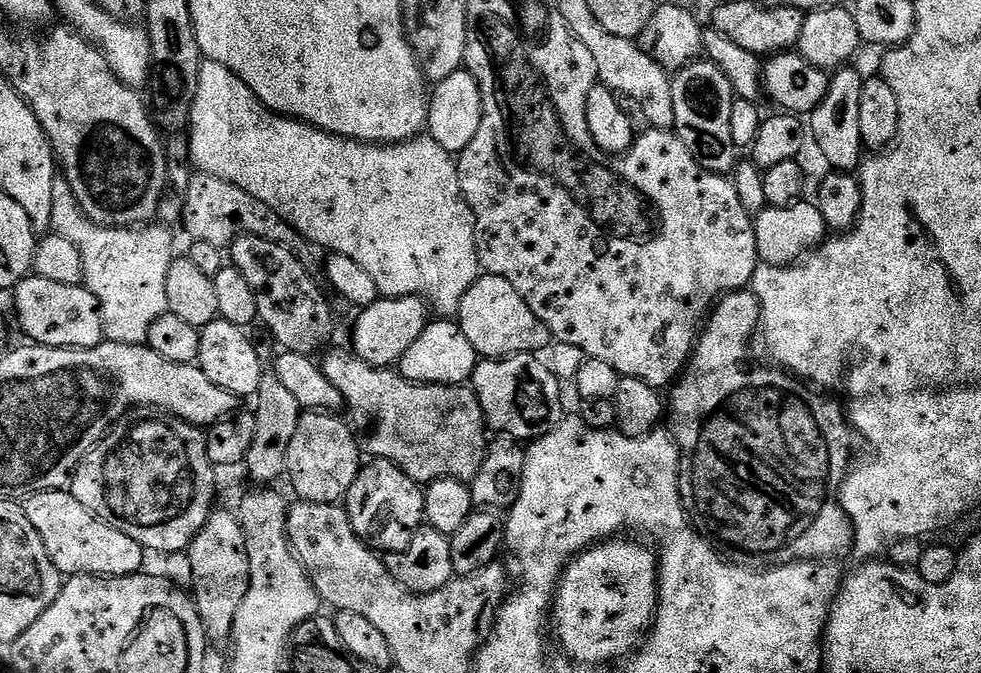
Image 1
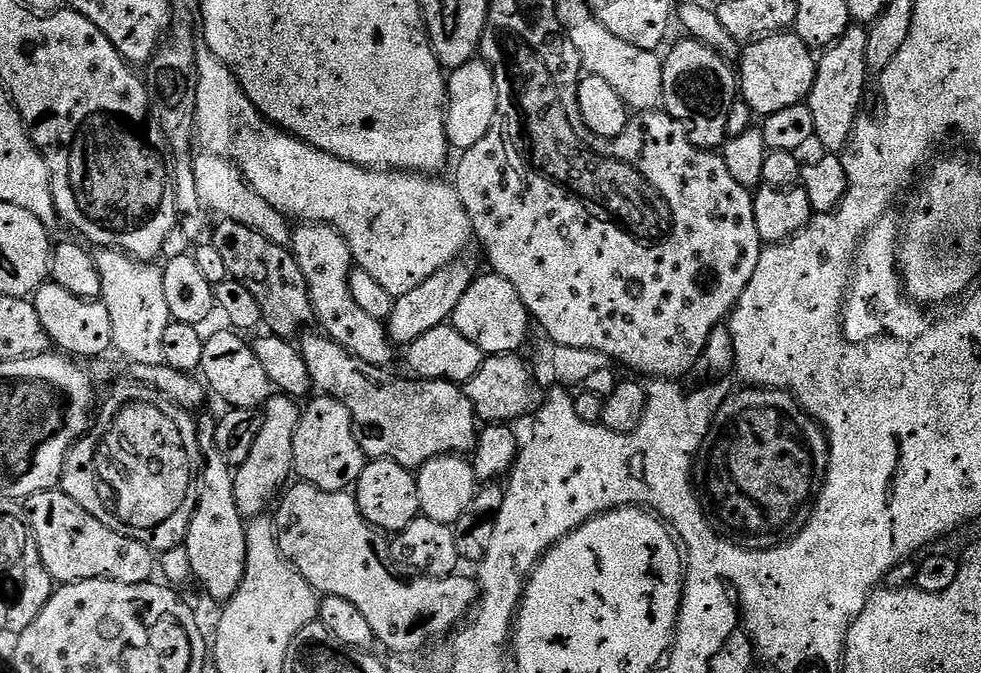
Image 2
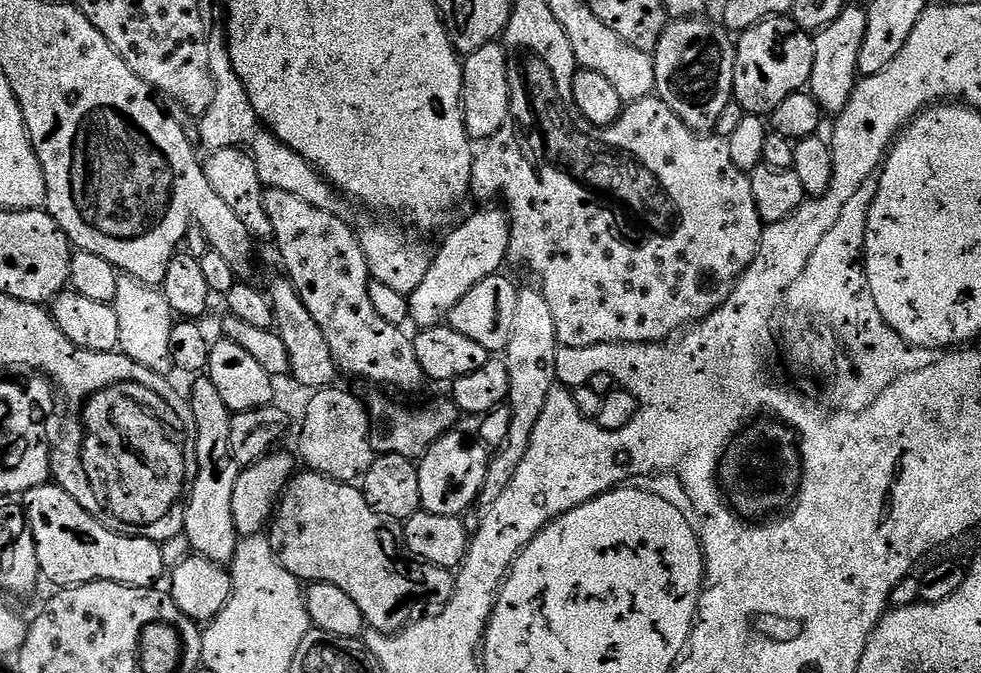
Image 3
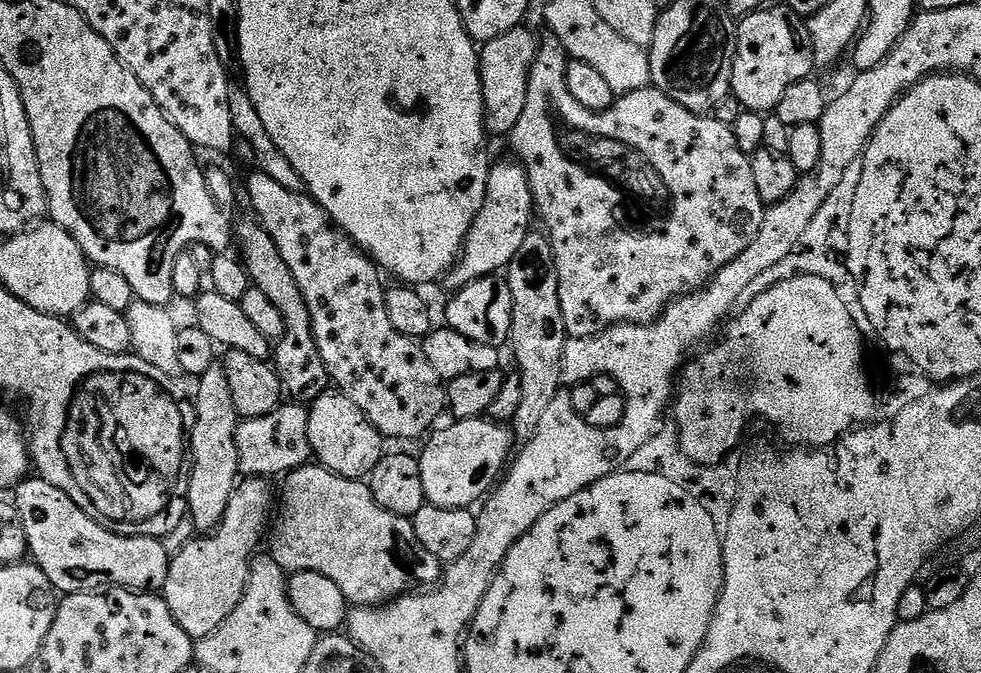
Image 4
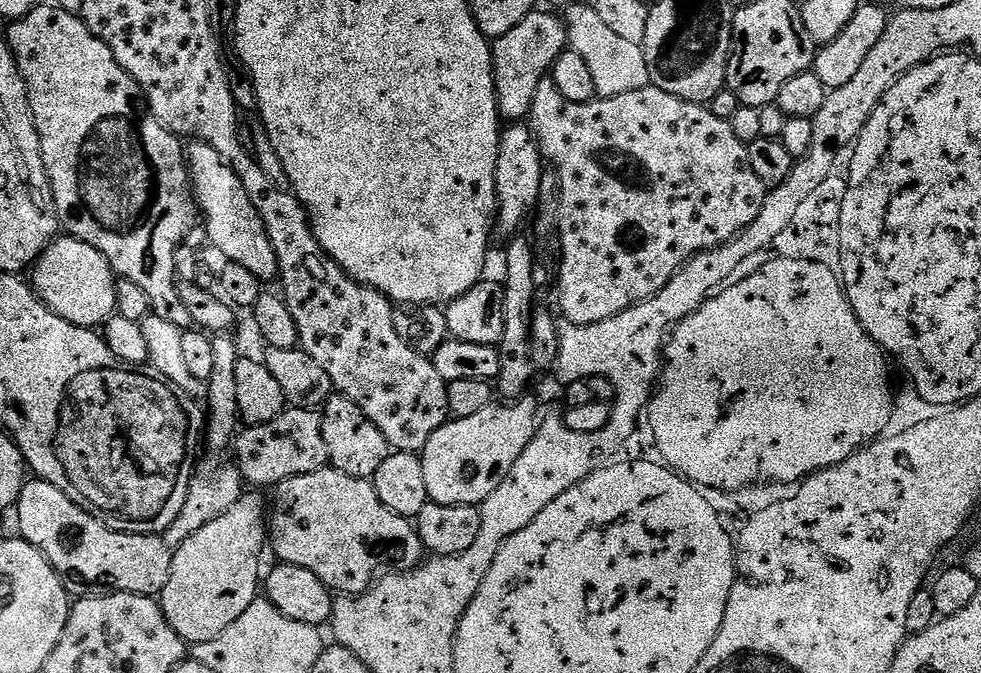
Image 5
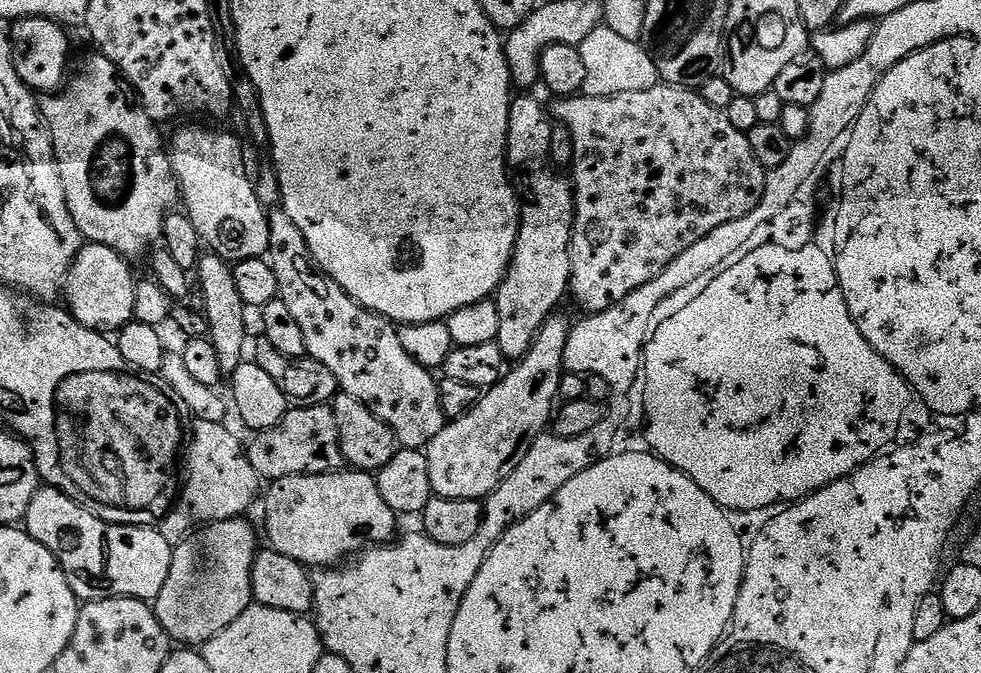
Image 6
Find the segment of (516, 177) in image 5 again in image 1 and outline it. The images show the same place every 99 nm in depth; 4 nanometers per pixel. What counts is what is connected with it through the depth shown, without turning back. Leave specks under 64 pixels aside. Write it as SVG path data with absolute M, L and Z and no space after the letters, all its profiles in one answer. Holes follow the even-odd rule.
M390 296L375 300L368 308L359 309L356 325L352 328L351 351L362 362L375 368L399 365L402 354L414 346L418 334L430 323L430 308L418 296Z

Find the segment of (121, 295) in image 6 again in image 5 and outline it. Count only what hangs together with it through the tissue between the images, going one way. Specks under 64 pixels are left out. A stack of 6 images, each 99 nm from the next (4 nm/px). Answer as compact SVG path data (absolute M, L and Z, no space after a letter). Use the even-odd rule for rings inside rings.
M64 234L52 241L30 268L30 283L40 301L58 318L93 330L108 323L116 311L117 275L94 246Z

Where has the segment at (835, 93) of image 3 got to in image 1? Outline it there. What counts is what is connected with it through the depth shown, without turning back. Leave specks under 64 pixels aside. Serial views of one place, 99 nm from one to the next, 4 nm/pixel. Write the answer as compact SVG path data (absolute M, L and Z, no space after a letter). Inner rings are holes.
M845 66L831 73L826 98L810 114L810 134L816 139L816 151L829 165L829 169L838 172L855 173L862 163L860 151L865 151L862 130L858 130L858 106L862 103L862 76Z

